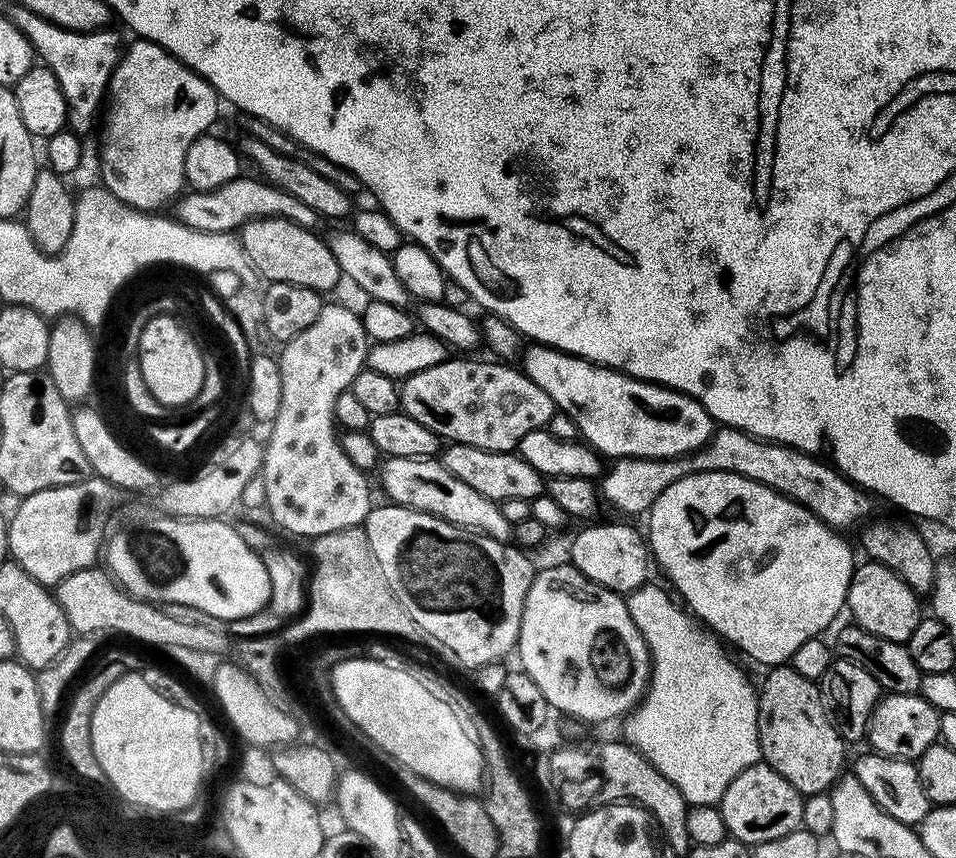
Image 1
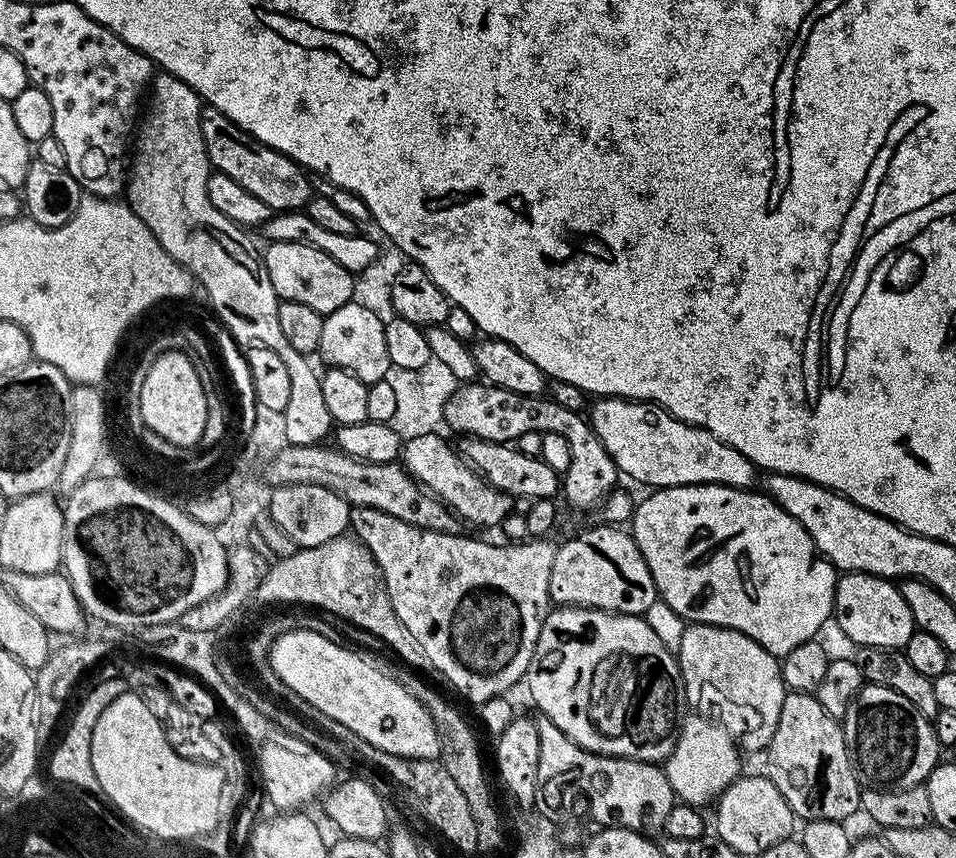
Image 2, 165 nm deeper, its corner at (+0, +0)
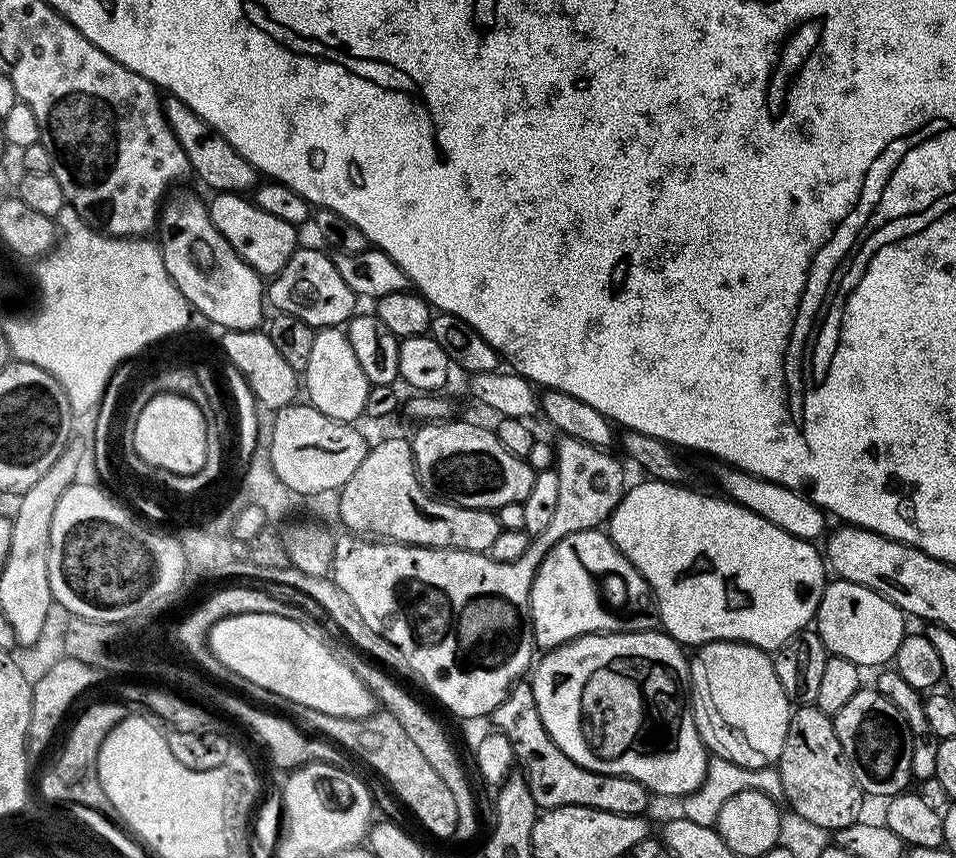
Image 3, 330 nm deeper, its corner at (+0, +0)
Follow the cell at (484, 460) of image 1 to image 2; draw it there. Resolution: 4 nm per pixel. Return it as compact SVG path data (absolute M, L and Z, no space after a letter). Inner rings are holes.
M439 431L410 438L402 444L402 466L420 484L423 484L433 496L447 504L461 521L469 520L478 527L495 529L512 513L513 497L507 496L492 484L487 484L479 472L441 437Z

